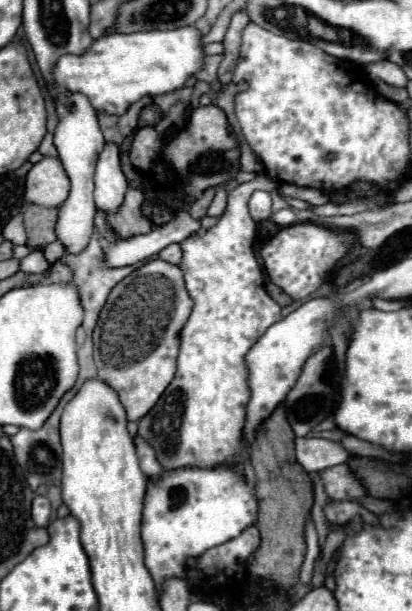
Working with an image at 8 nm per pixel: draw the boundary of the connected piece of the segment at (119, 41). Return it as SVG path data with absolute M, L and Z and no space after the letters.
M194 27L108 33L82 55L62 55L52 67L52 81L64 91L86 95L96 113L124 115L132 103L146 95L158 97L180 89L202 67L204 47L200 37Z

